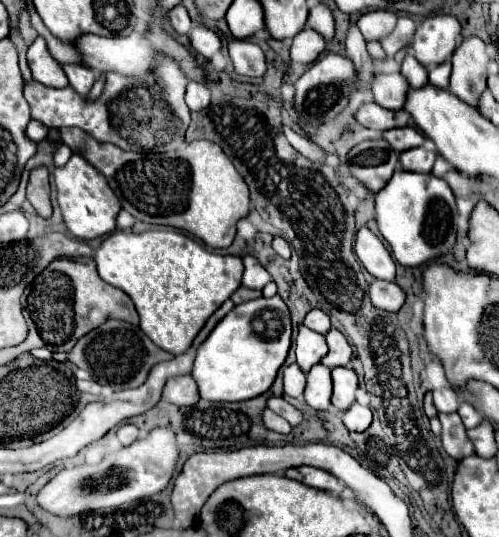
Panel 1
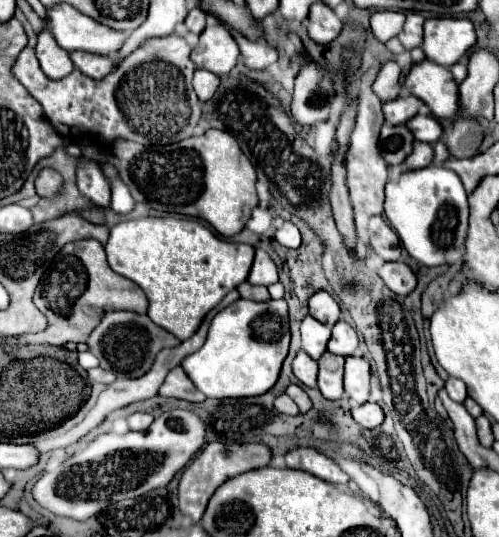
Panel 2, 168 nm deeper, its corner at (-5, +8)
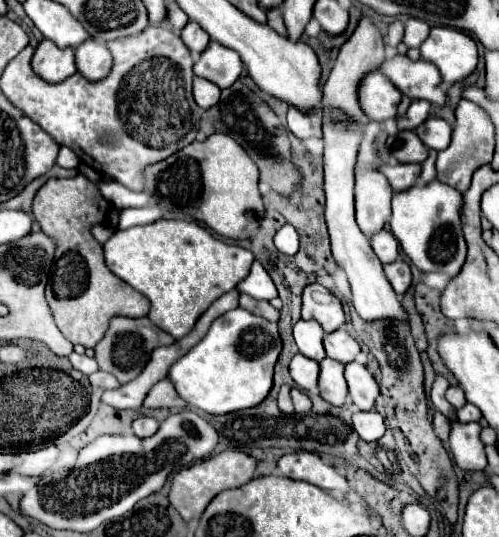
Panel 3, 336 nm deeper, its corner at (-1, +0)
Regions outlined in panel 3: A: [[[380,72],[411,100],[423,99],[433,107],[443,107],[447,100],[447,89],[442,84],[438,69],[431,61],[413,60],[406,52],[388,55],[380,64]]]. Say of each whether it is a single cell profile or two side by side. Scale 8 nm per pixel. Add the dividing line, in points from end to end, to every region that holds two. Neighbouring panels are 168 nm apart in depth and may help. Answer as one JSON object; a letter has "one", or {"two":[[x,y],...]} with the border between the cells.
{"A":"one"}

